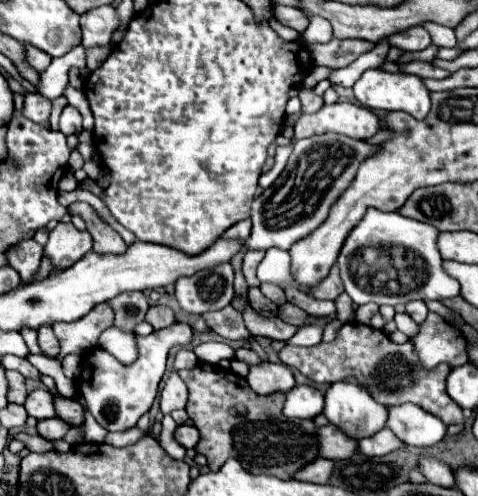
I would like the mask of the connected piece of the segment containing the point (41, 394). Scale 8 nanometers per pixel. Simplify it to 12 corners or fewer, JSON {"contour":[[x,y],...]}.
{"contour":[[46,388],[28,394],[24,408],[36,420],[54,418],[54,398]]}

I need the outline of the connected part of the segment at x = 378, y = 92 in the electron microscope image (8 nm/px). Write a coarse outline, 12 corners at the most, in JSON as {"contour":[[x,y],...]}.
{"contour":[[366,70],[354,96],[372,110],[424,120],[430,92],[416,74]]}

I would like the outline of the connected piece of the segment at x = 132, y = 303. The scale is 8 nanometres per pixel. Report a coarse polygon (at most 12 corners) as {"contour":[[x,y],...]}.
{"contour":[[142,292],[108,300],[114,326],[134,332],[150,308]]}

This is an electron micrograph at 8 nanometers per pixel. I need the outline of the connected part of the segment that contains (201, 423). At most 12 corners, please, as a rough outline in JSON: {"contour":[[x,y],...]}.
{"contour":[[212,364],[178,370],[196,452],[216,472],[288,480],[318,458],[314,420],[286,420]]}

